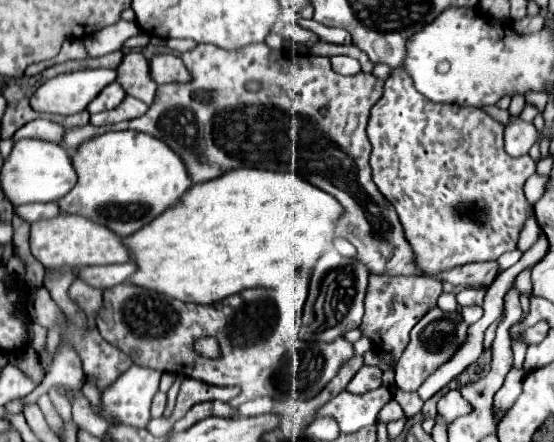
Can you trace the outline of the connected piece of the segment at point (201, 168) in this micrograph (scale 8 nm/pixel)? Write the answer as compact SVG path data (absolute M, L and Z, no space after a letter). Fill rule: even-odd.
M198 44L194 50L182 54L180 58L190 72L190 82L170 82L158 86L154 104L140 118L122 124L108 124L106 128L92 128L92 124L88 124L82 128L66 130L64 148L72 152L82 142L110 130L140 130L166 142L182 158L186 170L190 170L192 184L218 178L224 172L236 168L262 168L276 172L282 170L294 174L300 172L300 176L310 180L310 184L322 188L342 204L344 212L336 220L336 236L342 238L334 238L334 248L342 256L356 256L356 260L366 264L374 274L420 274L414 262L414 252L404 238L402 224L398 222L392 204L372 184L372 172L368 164L372 148L366 136L366 124L370 118L370 108L378 102L378 98L382 98L382 80L362 72L356 76L342 76L332 70L326 56L310 56L302 52L290 54L288 50L272 50L266 44L248 44L238 52L230 52L214 44ZM248 82L258 82L260 90L248 90ZM322 106L328 108L326 116L318 114L318 108Z

